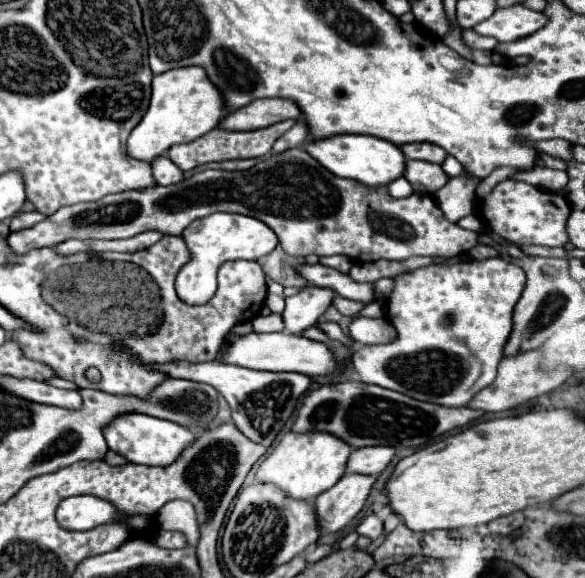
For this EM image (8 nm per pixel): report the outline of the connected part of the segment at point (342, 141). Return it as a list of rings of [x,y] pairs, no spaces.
[[[343,134],[327,140],[311,140],[305,142],[305,150],[319,162],[323,164],[331,174],[339,178],[351,178],[367,188],[377,188],[377,186],[389,186],[397,178],[405,174],[405,156],[401,154],[401,148],[375,138],[375,136],[359,136],[359,134]]]

